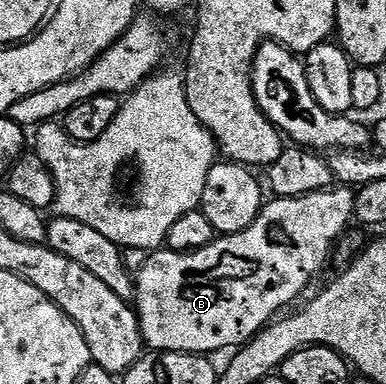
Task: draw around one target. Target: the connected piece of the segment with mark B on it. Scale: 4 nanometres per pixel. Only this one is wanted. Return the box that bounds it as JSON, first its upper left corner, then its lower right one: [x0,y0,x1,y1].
[134,185,356,356]

